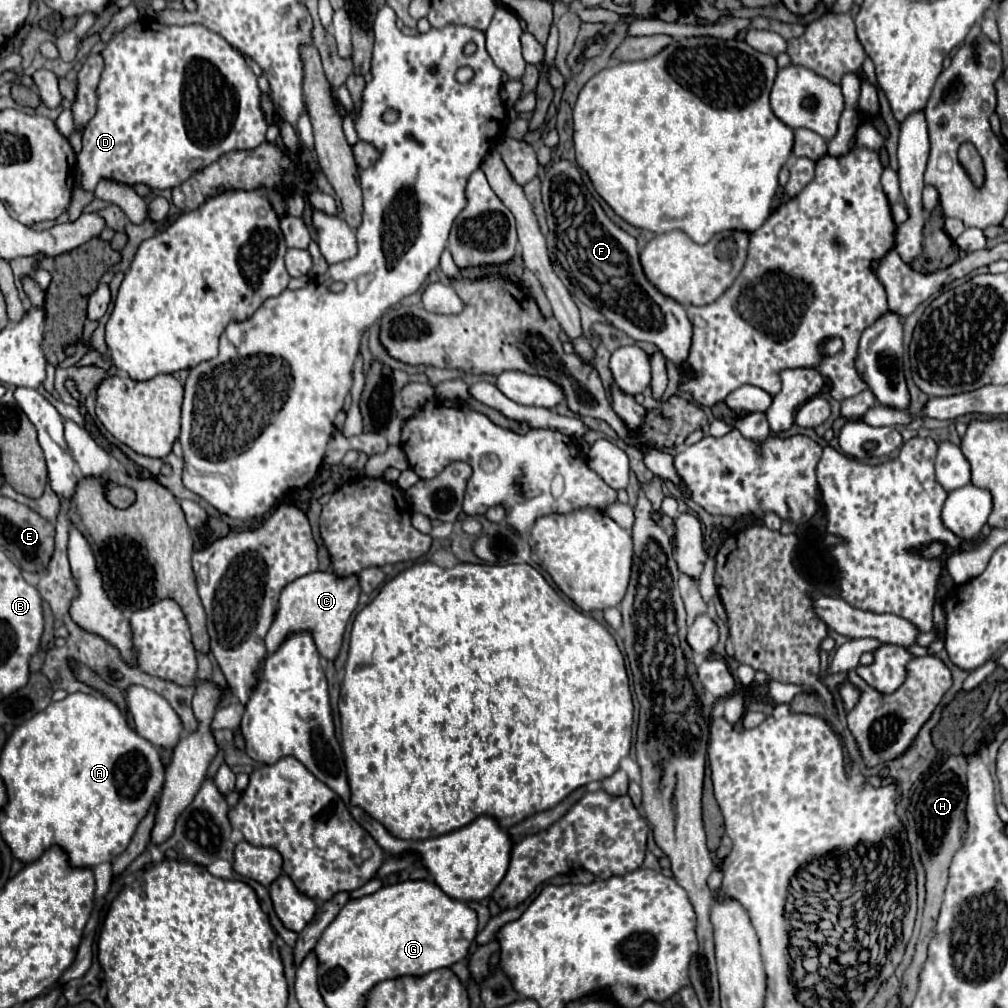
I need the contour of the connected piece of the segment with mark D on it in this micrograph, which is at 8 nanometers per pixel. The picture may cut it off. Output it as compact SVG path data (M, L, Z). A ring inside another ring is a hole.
M157 20L133 22L133 24L125 26L121 32L115 32L111 36L111 40L101 50L101 56L103 56L105 66L103 66L101 80L99 80L99 86L97 86L97 112L83 130L83 136L81 136L83 146L81 146L81 152L77 154L77 172L81 174L83 190L93 192L97 182L103 180L103 178L117 180L117 182L123 182L123 184L129 184L129 186L147 184L153 190L173 188L173 186L179 186L181 182L185 182L197 170L203 170L205 166L213 164L219 156L223 156L231 150L251 150L251 148L257 148L259 144L265 142L267 124L265 124L265 118L263 118L261 106L259 106L261 104L261 90L257 86L257 76L249 70L247 62L241 58L239 52L235 52L219 34L207 30L205 26L199 26L199 24L159 26Z

